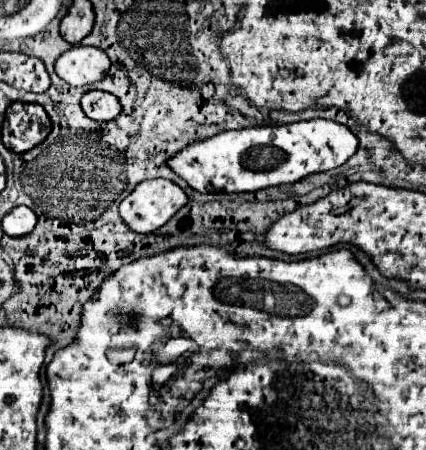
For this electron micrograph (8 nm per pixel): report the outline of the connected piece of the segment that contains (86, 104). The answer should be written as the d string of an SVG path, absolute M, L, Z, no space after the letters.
M97 89L83 95L81 107L83 107L85 115L89 115L95 121L111 121L121 111L121 103L111 93L97 91Z

